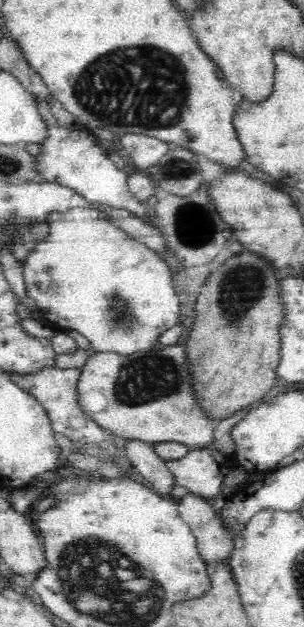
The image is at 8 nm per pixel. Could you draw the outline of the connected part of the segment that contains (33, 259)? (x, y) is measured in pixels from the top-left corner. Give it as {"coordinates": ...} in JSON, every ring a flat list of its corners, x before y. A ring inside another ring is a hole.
{"coordinates":[[77,207,66,213,48,214,46,220,50,236,31,251,23,266,27,294,38,303,36,312,41,321,63,332,76,330,90,340,96,353,116,352,126,356,150,350,160,334,179,324,188,313,179,302,169,263,142,242,132,239,126,231,118,229,102,208]]}

